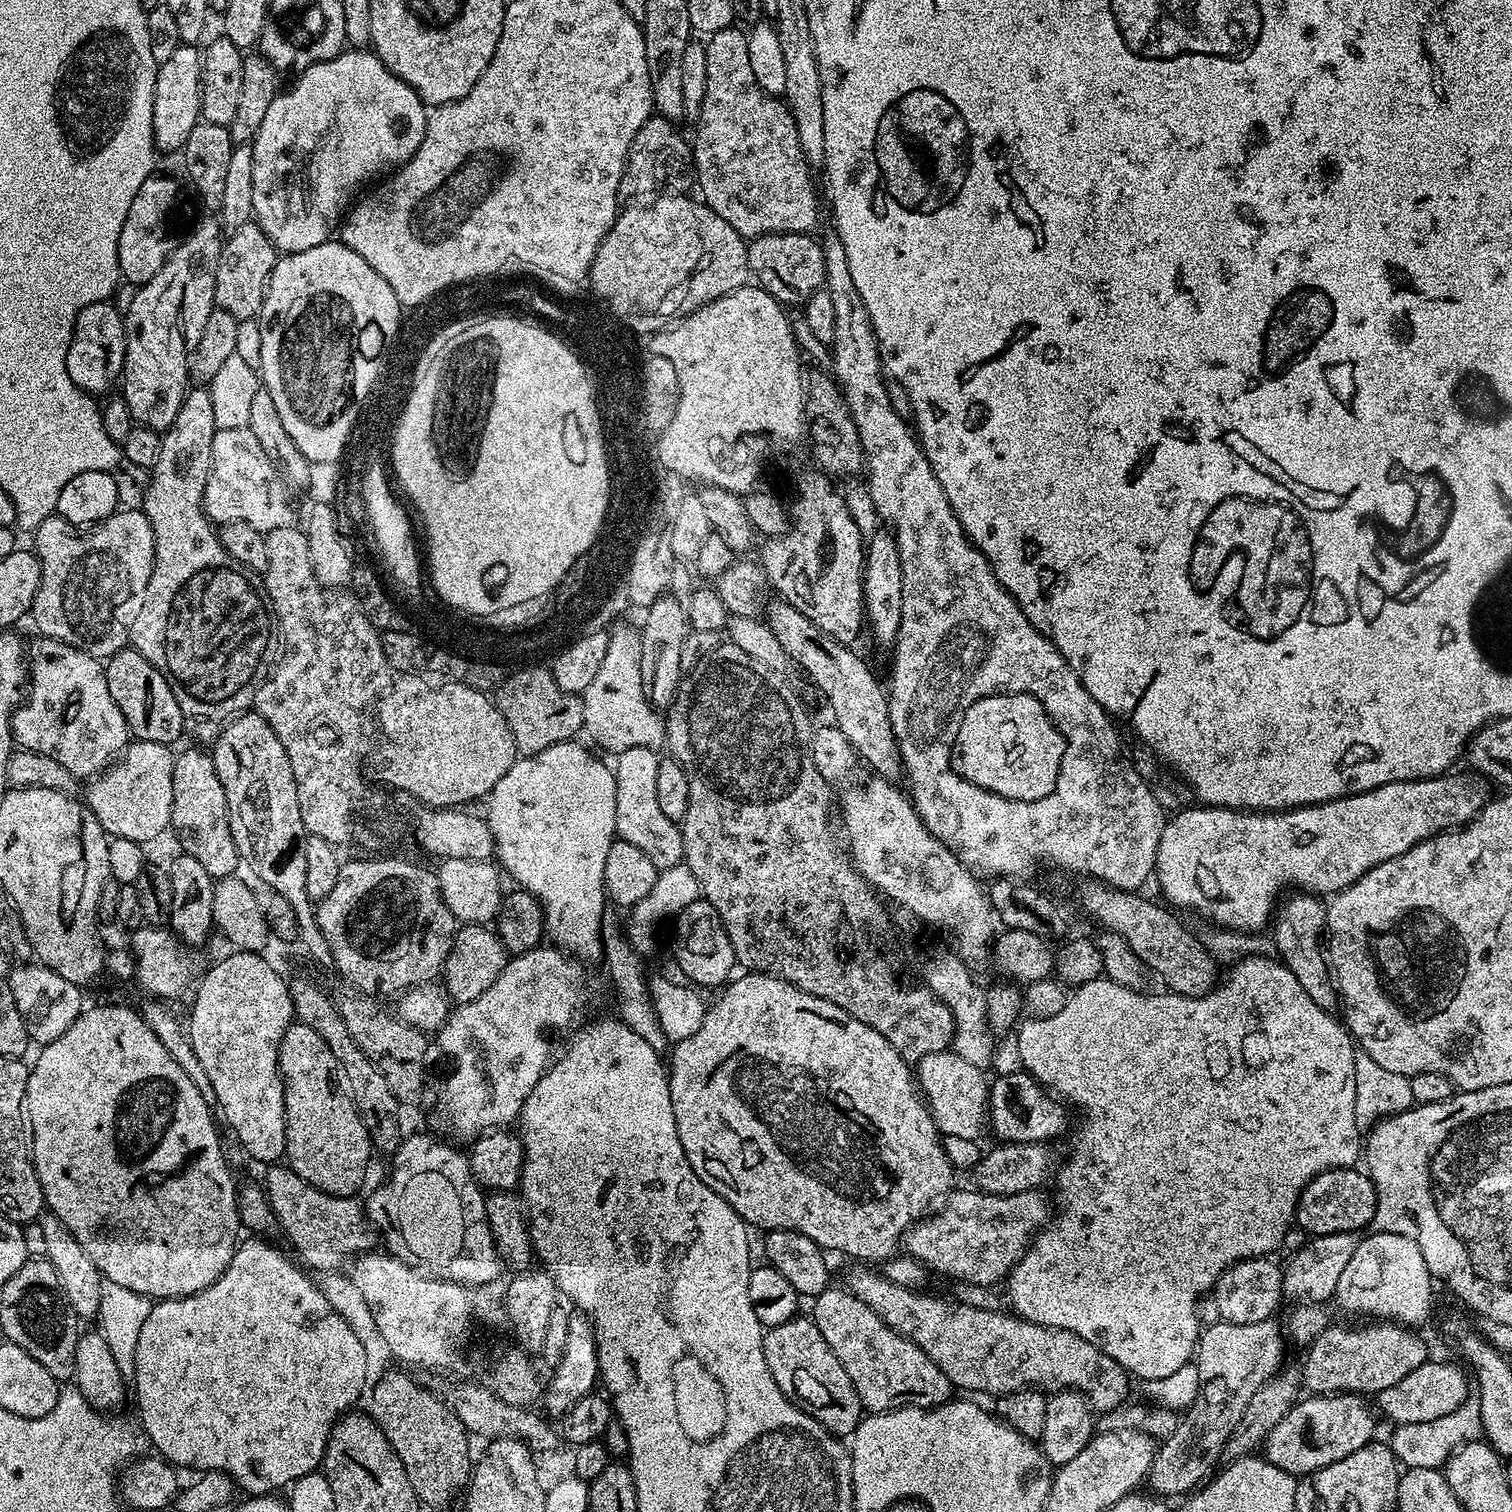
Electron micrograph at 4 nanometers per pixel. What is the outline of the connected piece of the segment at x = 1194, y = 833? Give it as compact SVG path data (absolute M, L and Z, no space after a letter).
M1452 775L1398 780L1395 784L1371 788L1368 792L1329 800L1326 804L1291 810L1254 812L1195 806L1196 808L1188 808L1185 812L1177 811L1177 816L1173 820L1171 817L1164 825L1160 849L1156 855L1154 880L1160 883L1165 896L1163 899L1169 905L1177 904L1180 908L1189 908L1202 919L1209 920L1220 928L1252 932L1255 928L1262 927L1268 919L1268 923L1273 919L1274 909L1281 899L1280 891L1284 887L1304 894L1338 893L1358 882L1358 878L1365 876L1374 866L1390 858L1404 856L1406 850L1410 850L1421 840L1429 840L1431 836L1439 836L1449 829L1462 828L1469 820L1475 820L1486 803L1483 786L1476 780Z

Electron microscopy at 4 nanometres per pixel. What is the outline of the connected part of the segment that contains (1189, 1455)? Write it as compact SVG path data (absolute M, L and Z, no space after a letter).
M1274 1318L1254 1323L1218 1320L1203 1329L1196 1351L1200 1378L1197 1398L1181 1417L1174 1434L1159 1445L1148 1475L1148 1484L1157 1495L1187 1495L1213 1471L1212 1466L1223 1455L1225 1442L1245 1416L1250 1399L1283 1367L1286 1334L1277 1322Z

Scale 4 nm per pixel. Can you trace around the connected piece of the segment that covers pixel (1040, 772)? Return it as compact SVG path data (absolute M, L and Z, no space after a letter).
M984 696L970 706L970 709L960 719L959 730L956 732L953 769L958 771L963 779L987 784L991 792L1011 800L1038 801L1040 798L1051 796L1057 786L1066 743L1064 736L1053 726L1045 708L1042 705L1038 708L1040 714L1036 714L1036 710L1030 710L1030 714L1026 714L1028 722L1018 722L1018 726L1022 724L1022 728L1026 726L1026 732L1018 730L1016 726L1010 728L1010 742L1006 742L996 756L996 748L982 748L982 740L976 740L978 742L976 748L974 748L974 740L964 740L964 742L972 742L972 746L968 746L968 744L962 746L962 734L966 736L966 732L972 734L974 730L982 728L976 724L980 724L982 718L988 716L982 712L982 710L988 710L988 706L986 708L982 706L984 701L986 704L990 702L990 716L996 718L996 696Z

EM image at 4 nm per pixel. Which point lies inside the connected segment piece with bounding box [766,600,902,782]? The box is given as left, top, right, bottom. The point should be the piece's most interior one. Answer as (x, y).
(860, 707)

